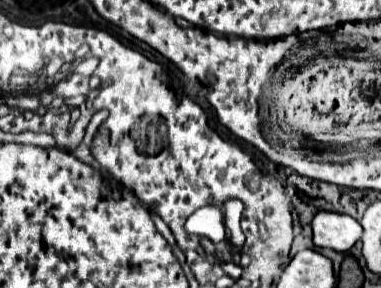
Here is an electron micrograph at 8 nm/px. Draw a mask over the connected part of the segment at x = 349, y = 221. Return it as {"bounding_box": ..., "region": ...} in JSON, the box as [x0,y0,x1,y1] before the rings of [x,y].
{"bounding_box":[311,211,363,253],"region":[[[331,211],[317,213],[311,225],[315,247],[329,247],[339,253],[349,251],[363,233],[361,225],[353,217]]]}

